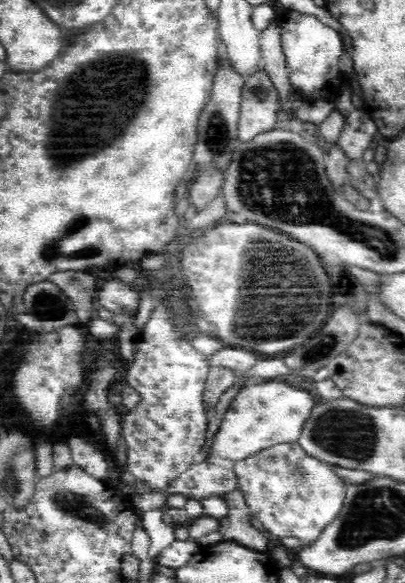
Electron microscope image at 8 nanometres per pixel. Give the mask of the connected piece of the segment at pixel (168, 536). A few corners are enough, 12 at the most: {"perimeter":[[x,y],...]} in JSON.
{"perimeter":[[163,512],[140,516],[141,530],[150,539],[149,556],[156,559],[175,539],[175,527]]}

